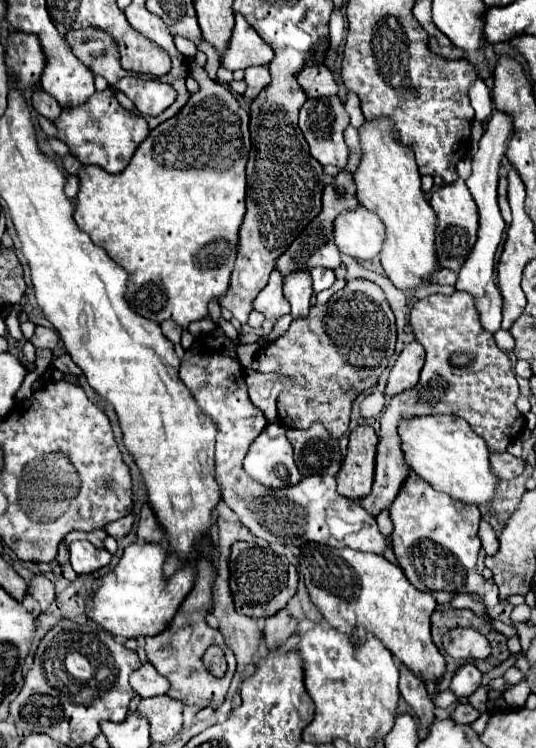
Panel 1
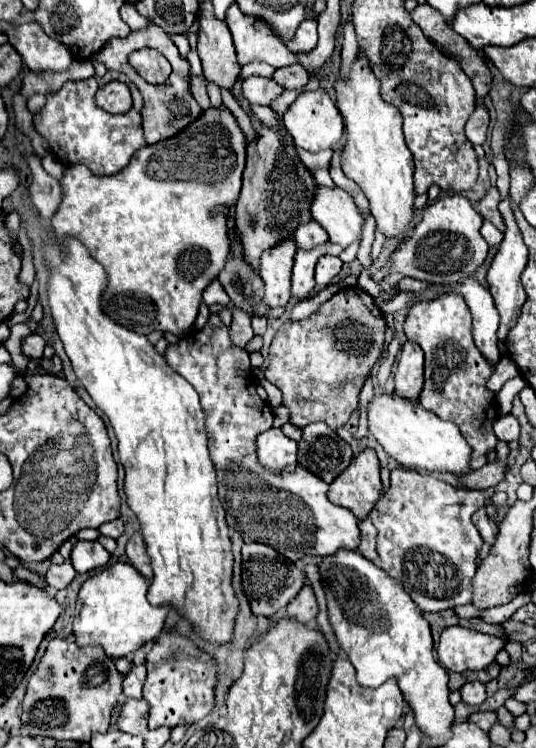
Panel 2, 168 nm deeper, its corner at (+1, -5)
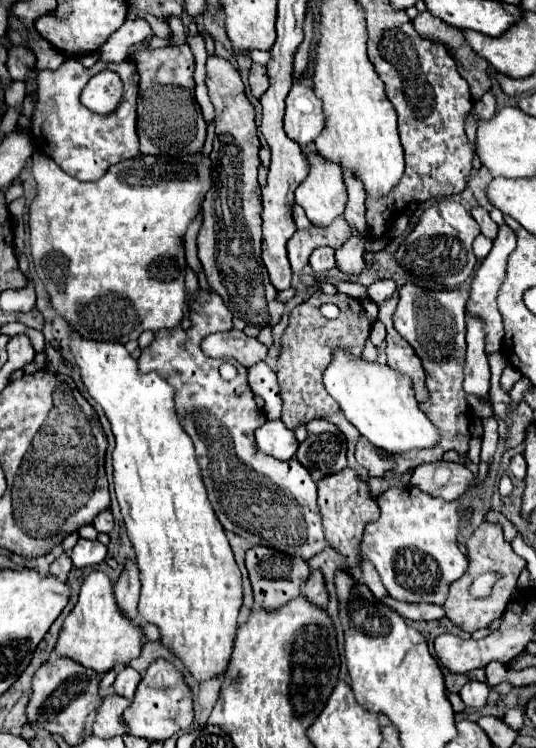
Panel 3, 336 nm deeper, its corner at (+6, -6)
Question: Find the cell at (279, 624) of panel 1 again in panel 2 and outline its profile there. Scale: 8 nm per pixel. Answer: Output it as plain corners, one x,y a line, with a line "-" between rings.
303,587
299,591
299,595
291,601
291,605
287,605
287,615
303,625
309,625
317,615
317,601
315,595
311,591
311,587

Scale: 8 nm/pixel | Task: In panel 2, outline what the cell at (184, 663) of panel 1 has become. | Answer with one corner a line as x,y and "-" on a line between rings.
165,631
147,653
147,681
143,687
143,699
151,705
149,727
175,727
203,719
215,707
215,687
217,661
199,649
191,639
185,639
175,631

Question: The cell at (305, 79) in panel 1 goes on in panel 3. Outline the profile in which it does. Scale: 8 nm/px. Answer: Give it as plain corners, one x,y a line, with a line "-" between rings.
252,64
248,84
250,84
250,92
252,92
252,96
254,96
254,98
260,98
260,96
268,90
268,86
270,86
266,66
262,66
262,64

